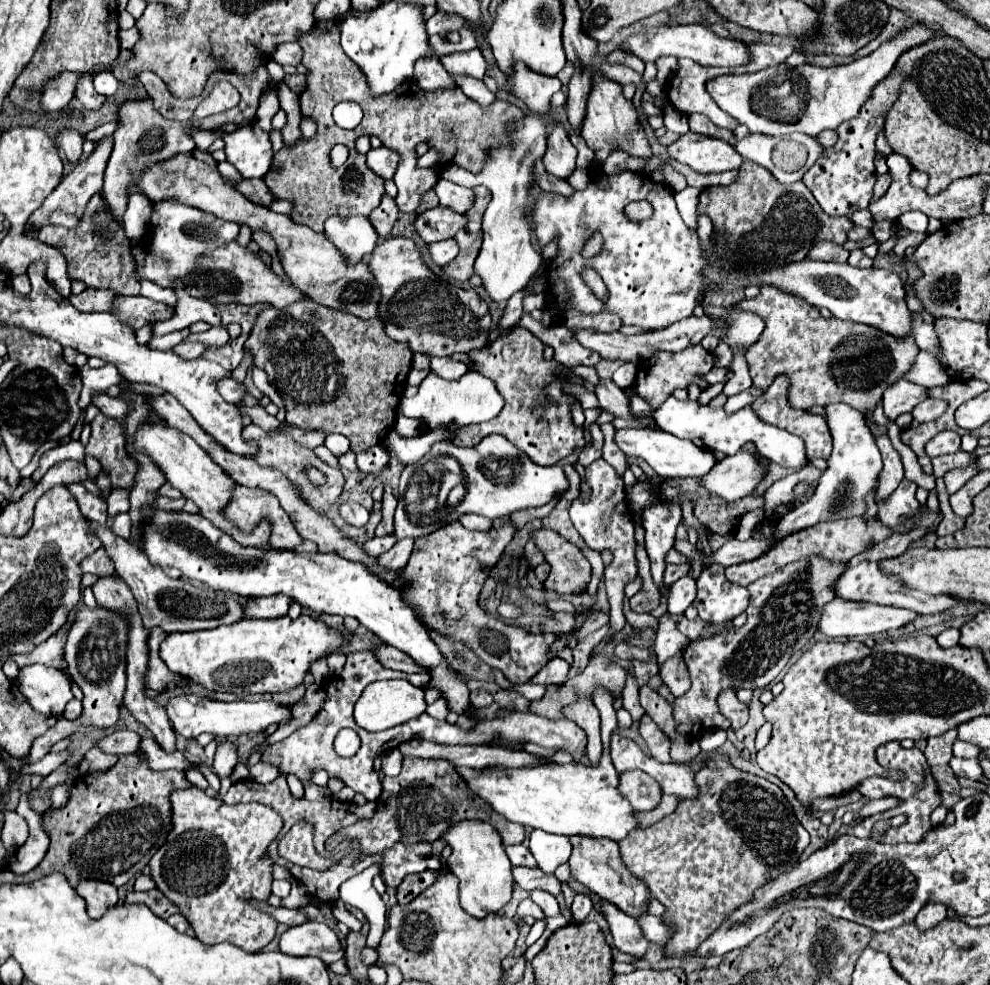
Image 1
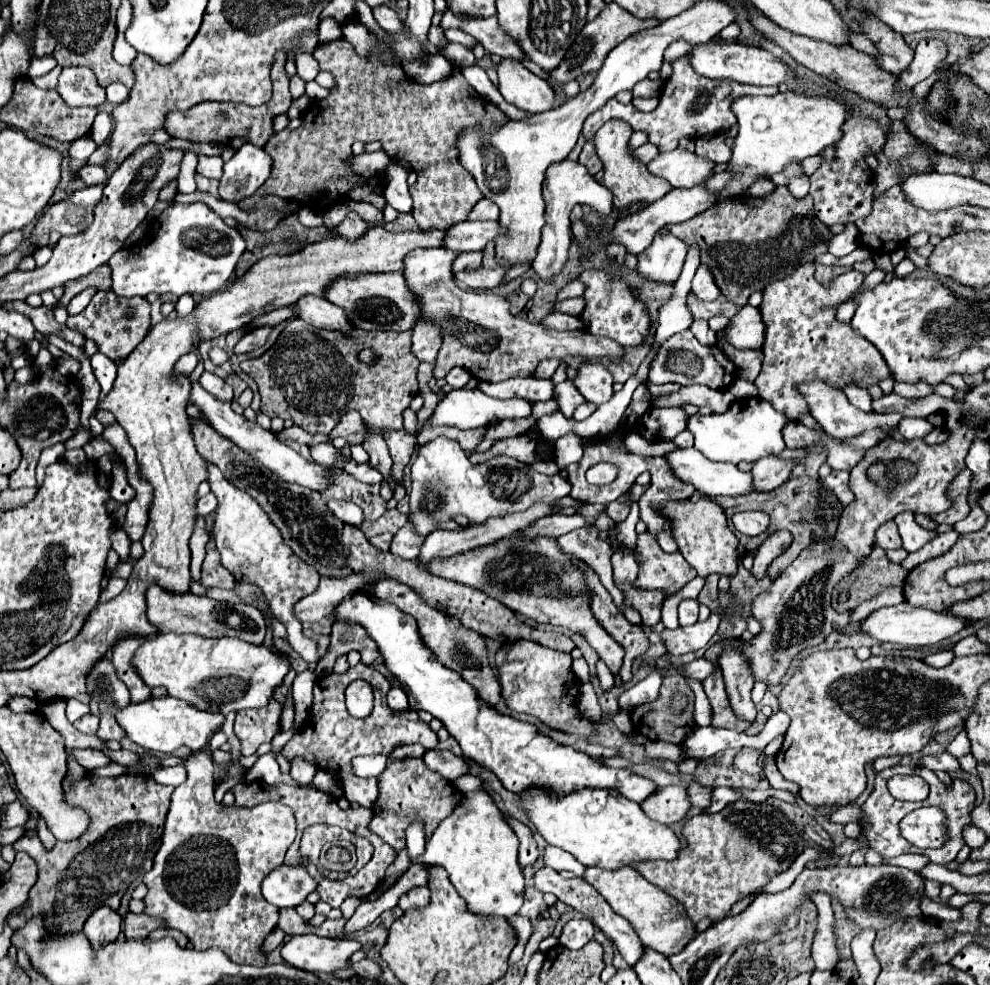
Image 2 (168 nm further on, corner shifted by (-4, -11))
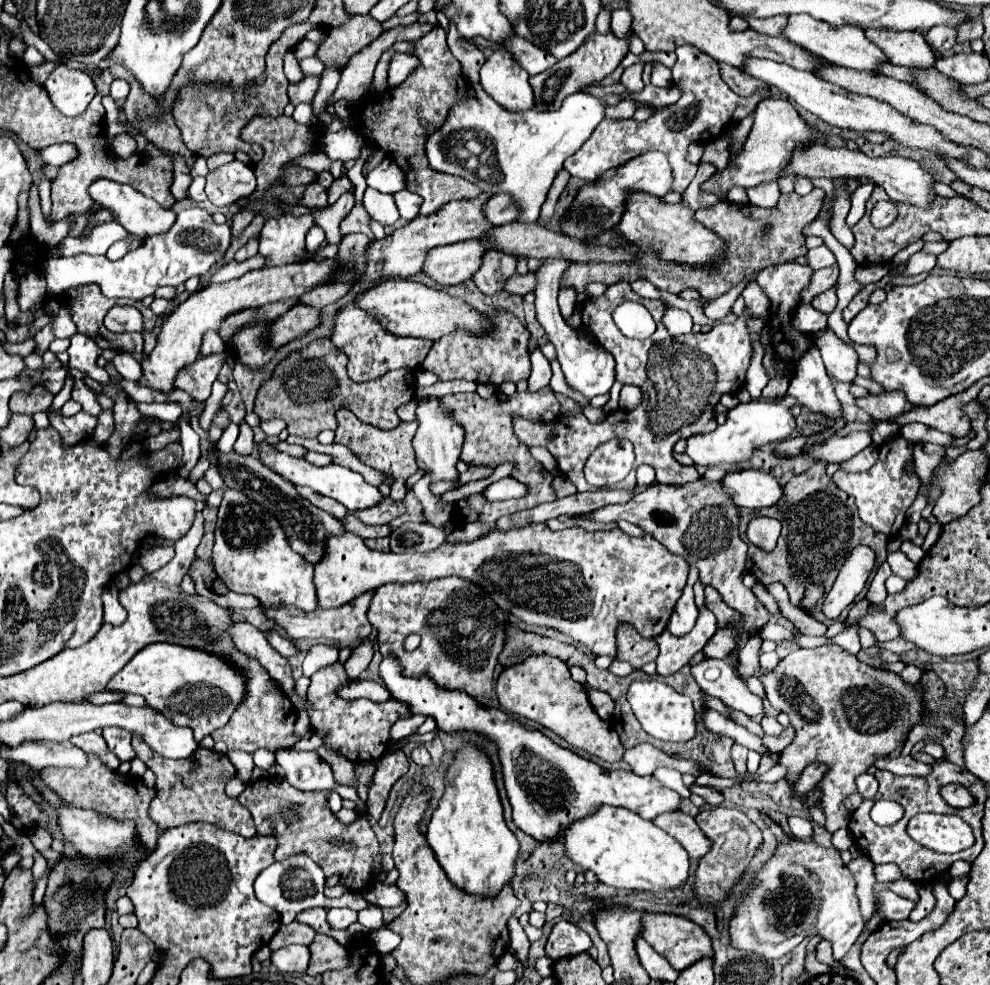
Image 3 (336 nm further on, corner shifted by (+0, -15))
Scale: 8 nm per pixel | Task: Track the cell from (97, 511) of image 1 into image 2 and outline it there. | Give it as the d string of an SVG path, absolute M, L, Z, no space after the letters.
M120 528L112 530L112 548L118 552L120 560L130 558L130 544L132 544L132 540L126 536L124 530L120 530Z

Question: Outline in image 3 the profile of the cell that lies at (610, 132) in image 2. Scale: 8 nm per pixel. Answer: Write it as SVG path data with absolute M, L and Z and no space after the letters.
M630 192L626 196L624 214L616 228L618 232L622 232L622 236L626 236L626 240L634 240L634 244L638 244L640 250L646 248L658 250L664 260L702 266L702 264L716 262L718 256L722 256L724 252L724 242L708 228L694 222L688 206L666 204L658 196L646 192Z

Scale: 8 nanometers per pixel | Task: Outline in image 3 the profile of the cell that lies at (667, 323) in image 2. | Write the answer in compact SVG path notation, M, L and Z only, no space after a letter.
M666 308L662 316L662 324L672 336L680 336L692 330L692 316L680 308Z

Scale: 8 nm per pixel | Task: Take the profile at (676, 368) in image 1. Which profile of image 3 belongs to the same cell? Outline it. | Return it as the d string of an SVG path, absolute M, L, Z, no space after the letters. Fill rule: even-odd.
M616 282L606 288L598 298L588 298L582 308L586 318L586 328L592 330L592 336L616 358L616 380L626 384L640 384L644 392L644 402L630 412L616 410L610 412L602 422L588 422L584 416L566 418L560 416L554 422L530 422L520 416L514 418L514 434L526 446L544 446L558 460L562 474L578 488L578 492L588 490L582 468L592 454L592 448L608 442L608 438L628 438L634 444L634 468L628 476L616 485L617 489L632 490L636 487L636 470L640 464L650 464L656 470L656 482L662 484L690 484L700 478L694 466L682 466L674 460L672 448L676 440L688 438L692 434L712 432L716 420L712 418L712 404L718 402L722 394L734 394L746 382L746 370L752 356L752 346L746 330L744 318L738 318L732 324L716 324L710 332L690 332L684 336L670 336L662 326L660 318L664 312L662 300L648 300L630 288L628 282ZM624 302L640 302L654 316L656 332L648 340L630 340L612 320L612 312ZM656 430L672 434L658 434ZM550 434L556 434L554 440L548 440Z

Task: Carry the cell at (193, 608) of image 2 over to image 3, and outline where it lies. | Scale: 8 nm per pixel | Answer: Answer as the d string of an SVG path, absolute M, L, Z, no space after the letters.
M234 622L232 626L228 626L228 636L242 654L258 660L268 670L268 674L282 684L286 694L294 690L288 660L268 644L264 634L256 626L252 626L250 622Z

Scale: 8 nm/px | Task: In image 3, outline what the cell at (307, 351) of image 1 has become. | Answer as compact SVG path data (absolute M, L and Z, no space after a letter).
M320 338L308 344L306 348L292 352L274 368L272 378L268 378L260 386L256 394L254 412L260 416L260 420L282 418L290 434L304 438L312 438L312 428L316 428L316 432L328 428L328 414L336 414L338 408L354 410L354 414L362 422L378 422L380 428L394 428L396 422L400 422L396 414L398 406L404 406L414 400L416 382L412 370L402 368L388 372L378 380L356 384L346 374L346 362L346 354L334 348L328 338Z

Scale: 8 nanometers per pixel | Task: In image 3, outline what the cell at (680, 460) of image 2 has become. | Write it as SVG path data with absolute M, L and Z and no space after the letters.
M746 468L740 472L726 472L720 482L734 504L746 508L764 508L776 504L782 494L780 482L762 470Z

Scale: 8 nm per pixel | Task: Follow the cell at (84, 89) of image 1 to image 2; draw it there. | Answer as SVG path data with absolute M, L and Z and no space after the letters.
M66 66L58 78L56 92L68 106L100 106L106 100L96 74L84 66Z

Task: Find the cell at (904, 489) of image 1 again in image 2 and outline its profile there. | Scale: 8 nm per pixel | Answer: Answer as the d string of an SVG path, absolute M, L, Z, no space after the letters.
M902 512L894 518L894 522L898 524L900 528L900 536L902 536L902 542L904 542L904 550L906 552L916 552L920 550L928 540L932 540L936 536L934 530L924 530L916 524L914 520L914 514L912 512Z

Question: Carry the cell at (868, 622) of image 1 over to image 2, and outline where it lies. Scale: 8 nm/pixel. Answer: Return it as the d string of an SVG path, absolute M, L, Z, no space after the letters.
M902 602L902 604L892 606L892 608L876 610L860 626L862 626L864 634L868 634L872 638L878 638L878 640L884 640L886 644L932 646L932 644L938 644L938 642L942 642L946 638L952 638L954 634L964 630L968 624L970 624L968 620L962 620L962 618L958 618L954 614L934 612L934 610L928 610L928 608L920 608L920 606L912 606L908 602Z

